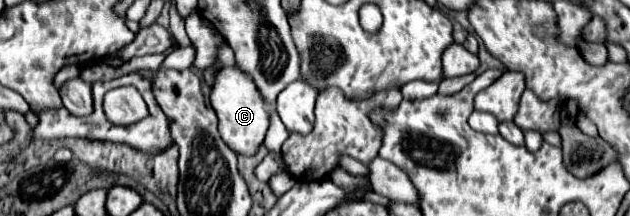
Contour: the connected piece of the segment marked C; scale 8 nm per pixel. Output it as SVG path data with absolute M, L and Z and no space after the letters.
M237 65L221 67L215 73L215 83L209 99L211 99L211 107L219 117L219 133L225 139L225 143L235 153L255 155L269 129L269 111L257 85L251 81L251 75L243 73L243 69L237 69Z

